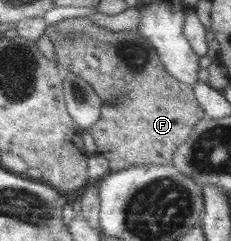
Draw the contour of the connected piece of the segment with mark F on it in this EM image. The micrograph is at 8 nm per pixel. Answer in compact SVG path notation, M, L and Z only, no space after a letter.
M73 17L63 19L47 28L47 32L57 48L58 64L66 72L84 78L102 100L101 117L90 133L96 140L99 152L111 162L111 170L124 170L134 165L172 165L176 149L194 133L195 127L207 117L204 108L195 96L194 87L184 85L172 77L163 64L159 50L138 30L106 30L96 26L90 18Z

